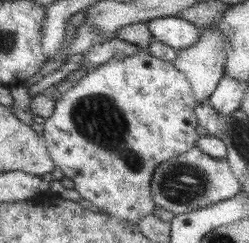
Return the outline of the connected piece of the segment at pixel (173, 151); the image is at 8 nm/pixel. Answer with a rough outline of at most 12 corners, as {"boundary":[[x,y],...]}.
{"boundary":[[111,58],[61,94],[49,156],[101,213],[153,214],[196,147],[173,62]]}

